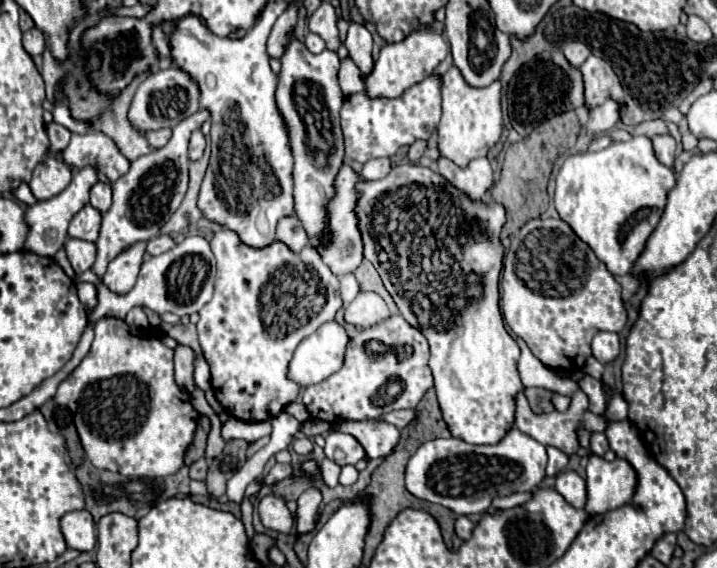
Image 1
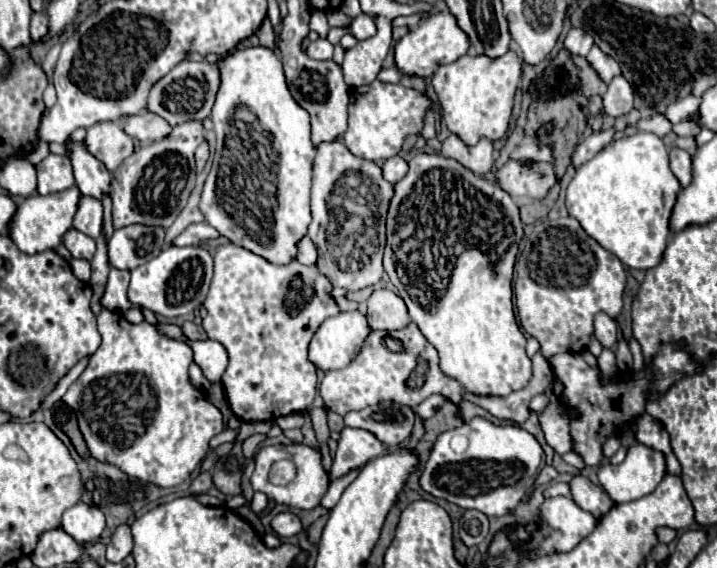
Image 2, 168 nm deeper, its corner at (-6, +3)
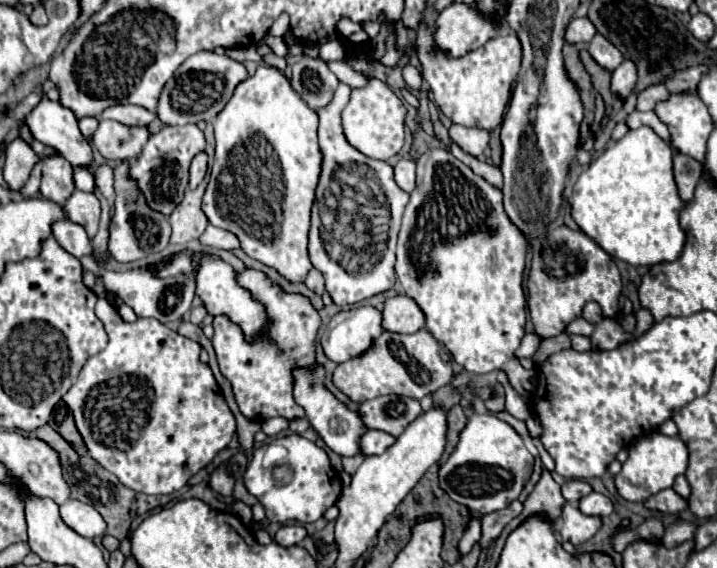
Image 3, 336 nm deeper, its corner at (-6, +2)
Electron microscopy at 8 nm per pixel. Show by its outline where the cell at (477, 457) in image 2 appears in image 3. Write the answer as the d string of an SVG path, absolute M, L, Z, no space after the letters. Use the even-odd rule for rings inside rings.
M473 413L461 433L459 445L449 461L439 469L439 485L449 497L481 515L505 509L515 501L533 473L533 455L519 433L505 421L489 413Z

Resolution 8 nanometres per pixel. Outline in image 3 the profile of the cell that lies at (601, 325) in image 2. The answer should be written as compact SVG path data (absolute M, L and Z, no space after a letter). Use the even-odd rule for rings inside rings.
M589 301L585 307L583 307L583 317L591 323L599 323L603 317L601 317L601 307L595 303L595 301Z

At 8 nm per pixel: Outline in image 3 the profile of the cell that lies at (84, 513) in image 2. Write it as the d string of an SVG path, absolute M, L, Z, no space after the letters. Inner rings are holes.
M71 499L61 505L61 519L65 521L65 525L69 525L73 531L87 539L103 535L107 527L103 517L91 505Z

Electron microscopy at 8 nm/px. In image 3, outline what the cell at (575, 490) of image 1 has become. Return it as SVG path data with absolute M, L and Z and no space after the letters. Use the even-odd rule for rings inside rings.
M589 493L587 497L583 497L579 501L579 509L585 515L599 515L599 517L607 517L613 513L613 501L601 493Z

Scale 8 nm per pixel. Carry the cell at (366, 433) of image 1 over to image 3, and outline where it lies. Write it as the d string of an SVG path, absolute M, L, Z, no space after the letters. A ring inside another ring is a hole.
M383 395L371 401L363 401L359 407L363 421L369 429L379 429L399 437L405 427L415 421L421 413L421 405L417 399L401 397L401 395Z

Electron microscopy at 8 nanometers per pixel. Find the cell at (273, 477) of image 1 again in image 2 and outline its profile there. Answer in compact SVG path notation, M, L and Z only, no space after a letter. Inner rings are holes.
M287 444L287 446L267 446L267 448L261 448L257 452L255 472L251 476L251 484L253 484L253 490L259 490L259 492L267 494L269 498L273 498L279 504L287 504L291 508L311 510L319 504L319 500L327 492L329 478L327 478L327 472L323 470L323 466L321 466L321 454L317 450L313 450L305 444ZM277 460L291 460L297 466L297 476L295 476L293 482L289 482L285 486L275 486L275 484L269 482L269 470L271 470L273 462L277 462Z

